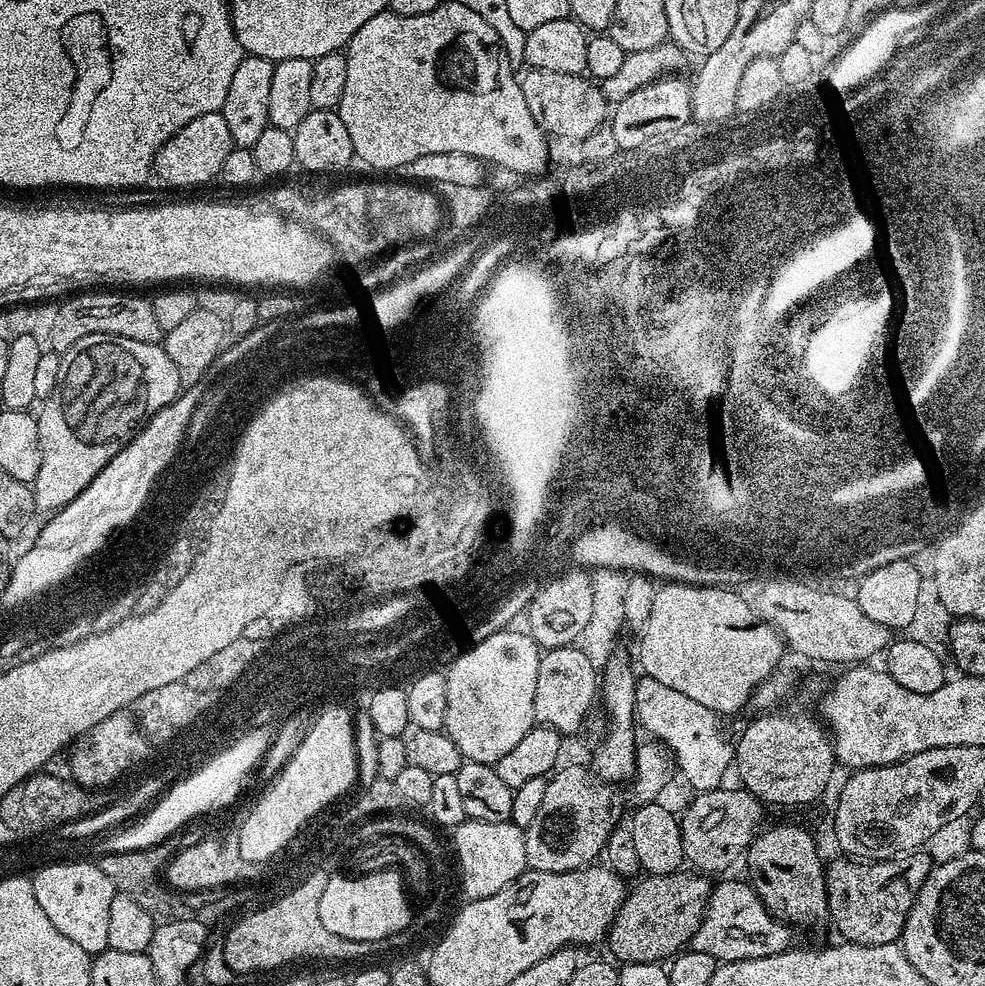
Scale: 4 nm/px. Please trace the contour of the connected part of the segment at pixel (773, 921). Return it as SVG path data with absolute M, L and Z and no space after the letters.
M724 880L713 887L708 909L704 911L698 930L692 935L691 951L710 954L717 962L753 960L789 951L793 929L783 920L771 916L751 883L741 880Z

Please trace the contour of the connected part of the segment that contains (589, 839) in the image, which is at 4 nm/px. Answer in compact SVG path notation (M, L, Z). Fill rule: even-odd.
M572 764L569 768L557 767L548 776L542 806L538 806L538 814L524 829L526 862L531 871L573 872L588 867L592 852L603 853L606 838L614 827L612 818L620 796L611 783L601 782L585 772Z

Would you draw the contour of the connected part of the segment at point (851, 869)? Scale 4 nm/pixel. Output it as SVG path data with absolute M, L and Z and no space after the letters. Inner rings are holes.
M915 850L871 862L841 858L829 863L826 879L831 927L836 927L849 944L882 946L897 943L904 929L904 919L910 914L910 906L934 866L934 860L924 852Z

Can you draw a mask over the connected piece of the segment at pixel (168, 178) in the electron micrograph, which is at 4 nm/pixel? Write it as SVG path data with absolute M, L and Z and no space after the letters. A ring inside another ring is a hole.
M221 111L202 114L202 118L194 118L178 134L174 134L156 151L154 172L164 184L172 188L196 188L199 184L215 181L222 170L222 162L226 162L226 154L234 147L230 126L226 124Z

